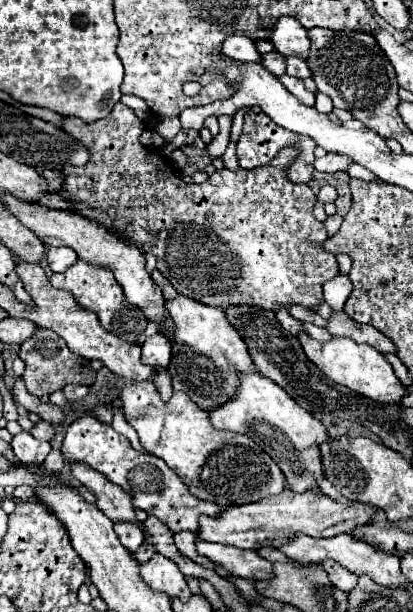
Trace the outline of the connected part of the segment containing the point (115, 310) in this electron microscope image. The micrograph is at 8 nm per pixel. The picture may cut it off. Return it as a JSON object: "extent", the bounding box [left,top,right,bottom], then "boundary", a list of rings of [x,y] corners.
{"extent":[49,260,147,342],"boundary":[[[77,260],[73,266],[69,266],[65,272],[61,274],[53,274],[49,278],[49,282],[59,288],[59,290],[67,290],[71,292],[79,302],[81,306],[85,306],[87,310],[93,310],[97,312],[99,320],[101,320],[101,326],[107,330],[107,332],[113,332],[117,334],[121,340],[125,342],[137,342],[137,338],[145,332],[145,326],[147,326],[147,316],[137,308],[137,306],[131,306],[127,300],[125,300],[125,294],[123,294],[123,288],[117,284],[115,276],[111,270],[107,268],[101,268],[101,266],[93,266],[89,262],[83,262],[83,260]]]}

